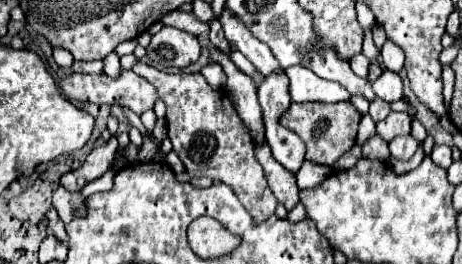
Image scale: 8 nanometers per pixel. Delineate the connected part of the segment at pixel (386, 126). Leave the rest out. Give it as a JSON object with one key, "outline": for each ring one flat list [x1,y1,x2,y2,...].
{"outline":[[390,112,386,116,386,120,378,122,378,136,384,138,386,142,390,142,392,138,400,136,400,134,410,134,410,116,406,112]]}

